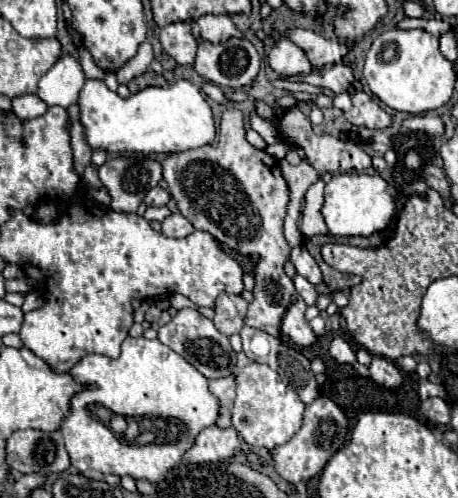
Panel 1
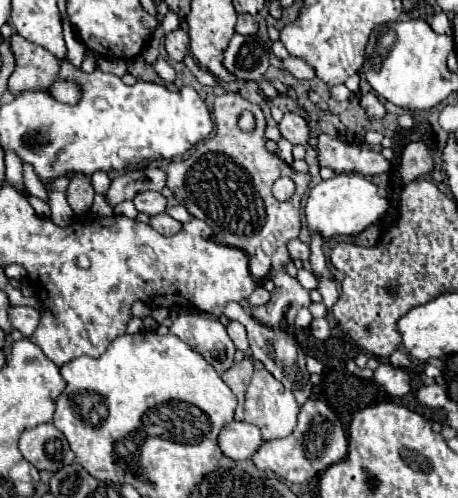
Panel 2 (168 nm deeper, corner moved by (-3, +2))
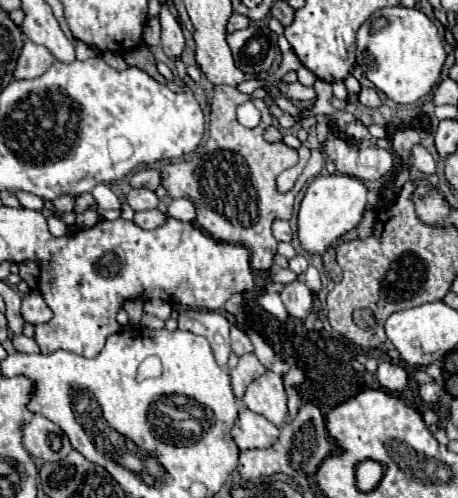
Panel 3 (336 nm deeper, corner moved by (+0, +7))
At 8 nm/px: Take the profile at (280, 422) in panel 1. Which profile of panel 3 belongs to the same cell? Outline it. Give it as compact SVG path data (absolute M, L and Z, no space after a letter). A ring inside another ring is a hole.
M265 371L261 377L257 377L247 387L243 401L253 413L263 415L277 427L281 427L287 419L287 393L283 379L273 371Z

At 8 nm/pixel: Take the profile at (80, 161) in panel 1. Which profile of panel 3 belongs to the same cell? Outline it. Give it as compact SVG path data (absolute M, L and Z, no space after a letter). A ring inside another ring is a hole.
M61 195L61 197L57 197L57 199L53 201L53 205L55 205L55 209L61 211L61 213L73 211L73 209L75 209L75 197L71 197L71 195Z

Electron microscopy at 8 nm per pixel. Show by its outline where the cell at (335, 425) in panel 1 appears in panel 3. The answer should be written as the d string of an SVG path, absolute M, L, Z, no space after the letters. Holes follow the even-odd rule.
M305 403L299 407L299 413L281 427L281 433L277 441L267 449L249 449L239 455L239 473L243 479L255 479L259 475L273 475L273 473L285 473L285 475L309 475L317 471L317 467L327 459L329 455L339 453L339 447L327 433L327 423L323 419L321 409L315 403Z

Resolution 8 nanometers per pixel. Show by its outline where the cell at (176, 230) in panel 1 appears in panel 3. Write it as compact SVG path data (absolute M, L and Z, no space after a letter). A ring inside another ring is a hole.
M151 209L151 211L137 211L133 221L141 227L141 229L157 229L161 225L165 225L167 215L159 209Z

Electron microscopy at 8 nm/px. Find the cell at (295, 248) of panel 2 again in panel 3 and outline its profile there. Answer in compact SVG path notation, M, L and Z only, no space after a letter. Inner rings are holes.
M275 221L273 235L277 237L277 241L285 241L285 243L291 243L291 239L293 239L293 233L291 233L291 227L287 221Z

